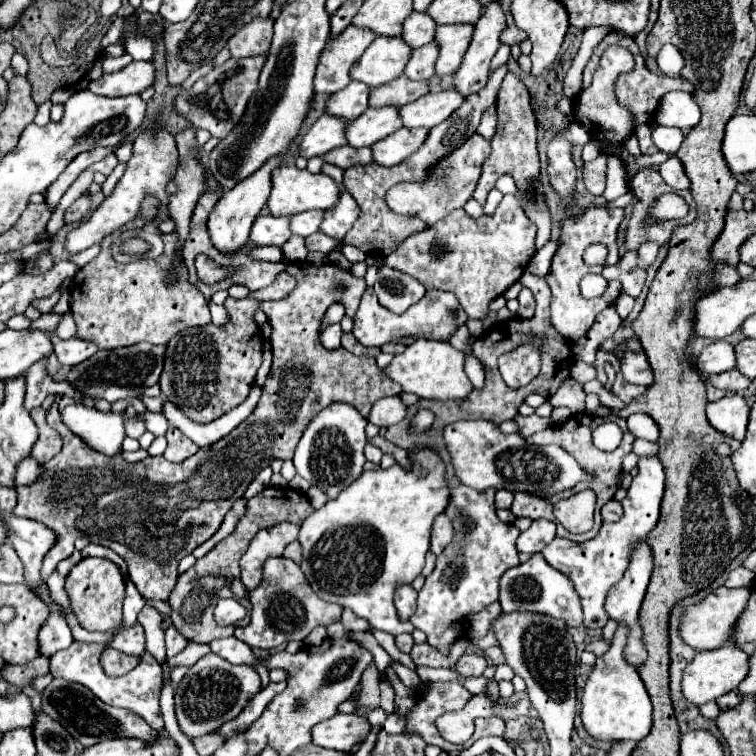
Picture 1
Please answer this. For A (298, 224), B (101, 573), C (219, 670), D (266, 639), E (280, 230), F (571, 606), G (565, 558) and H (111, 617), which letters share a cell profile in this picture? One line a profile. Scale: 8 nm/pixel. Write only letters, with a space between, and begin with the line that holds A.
A
B H
C
D
E
F
G

